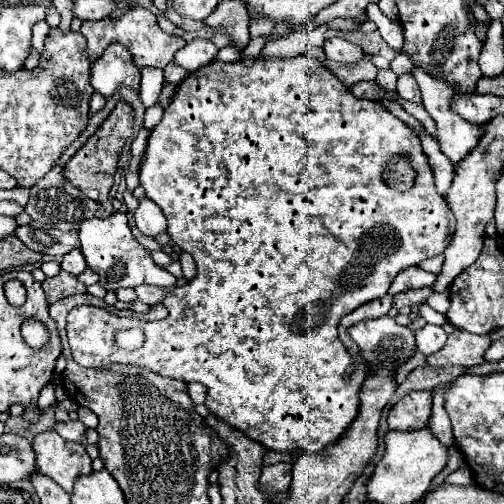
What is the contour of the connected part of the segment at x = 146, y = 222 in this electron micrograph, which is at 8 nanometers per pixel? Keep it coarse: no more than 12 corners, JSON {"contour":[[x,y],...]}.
{"contour":[[140,199],[134,219],[144,235],[166,231],[166,217],[152,199]]}

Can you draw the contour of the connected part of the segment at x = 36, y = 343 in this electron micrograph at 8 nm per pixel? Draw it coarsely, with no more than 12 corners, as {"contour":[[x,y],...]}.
{"contour":[[38,319],[22,323],[22,337],[32,349],[48,345],[50,333]]}

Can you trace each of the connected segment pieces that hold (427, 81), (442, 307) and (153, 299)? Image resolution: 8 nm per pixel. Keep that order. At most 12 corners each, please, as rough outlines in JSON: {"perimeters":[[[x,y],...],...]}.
{"perimeters":[[[412,71],[422,105],[436,121],[442,153],[456,165],[480,127],[452,111],[454,87]],[[434,293],[428,303],[434,311],[446,313],[450,307],[450,295]],[[154,285],[134,288],[137,299],[148,306],[162,303],[172,288]]]}

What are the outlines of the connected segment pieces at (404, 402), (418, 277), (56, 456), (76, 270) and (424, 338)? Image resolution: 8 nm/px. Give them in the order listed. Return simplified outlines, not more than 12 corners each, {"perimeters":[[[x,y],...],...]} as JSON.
{"perimeters":[[[410,391],[390,409],[392,431],[424,429],[430,391]],[[420,267],[402,269],[392,281],[390,295],[432,287],[434,273]],[[54,429],[32,441],[40,473],[68,495],[92,473],[84,445]],[[82,251],[66,253],[62,269],[80,275],[88,269]],[[440,325],[416,331],[416,347],[424,355],[440,351],[448,333]]]}

